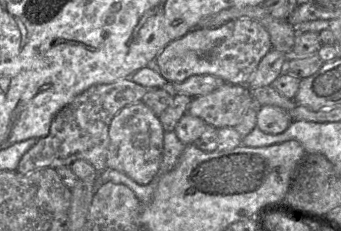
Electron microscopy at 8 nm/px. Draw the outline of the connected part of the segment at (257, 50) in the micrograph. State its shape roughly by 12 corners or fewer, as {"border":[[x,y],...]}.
{"border":[[260,22],[193,28],[151,65],[171,83],[202,74],[248,85],[271,49]]}

